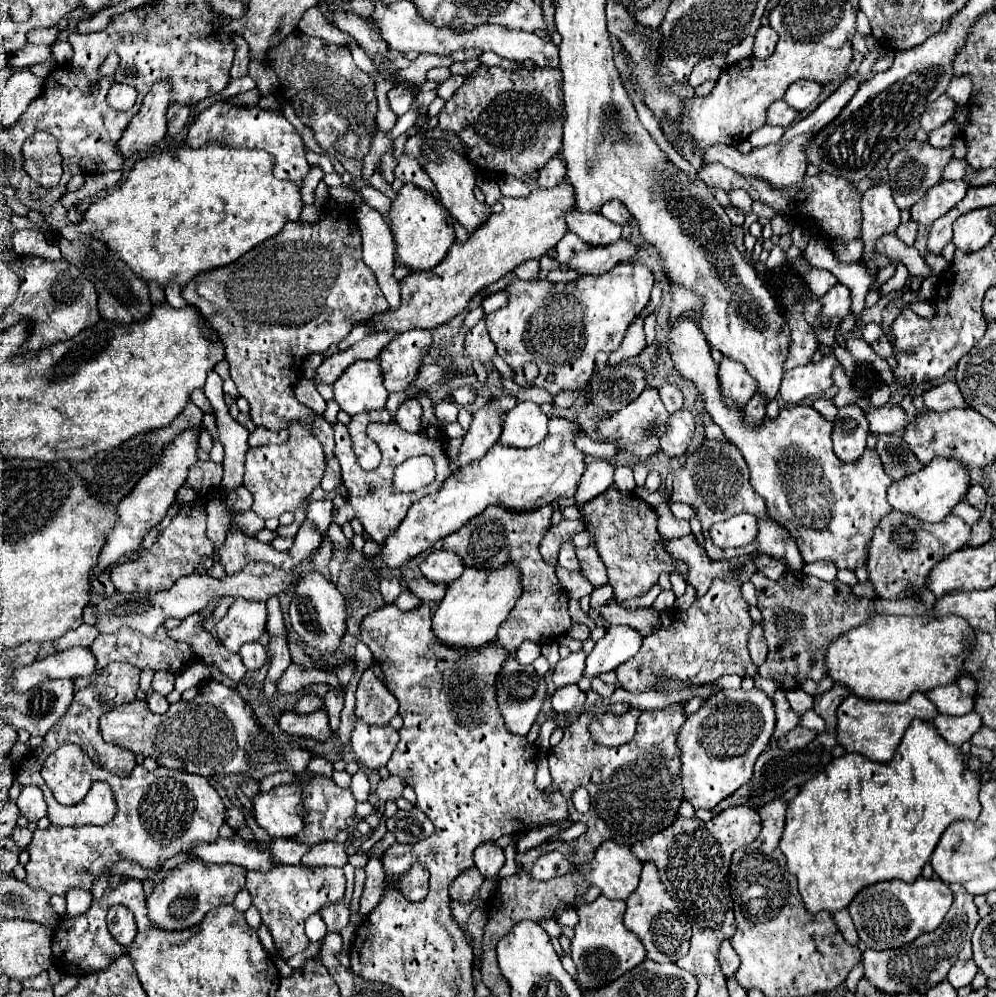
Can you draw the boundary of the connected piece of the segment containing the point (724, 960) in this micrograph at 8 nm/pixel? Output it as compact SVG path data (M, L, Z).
M722 941L720 949L718 949L718 961L720 961L722 973L724 973L726 977L732 977L732 975L736 973L736 969L738 969L738 963L740 963L740 959L738 959L736 951L732 949L730 941Z

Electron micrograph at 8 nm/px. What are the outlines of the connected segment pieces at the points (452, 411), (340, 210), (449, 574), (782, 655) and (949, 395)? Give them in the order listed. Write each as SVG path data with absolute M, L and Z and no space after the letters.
M440 401L434 409L436 417L440 419L442 425L448 425L448 423L454 423L456 421L456 415L458 415L458 405L454 401Z
M336 205L334 209L328 209L326 211L328 215L316 223L316 225L298 225L298 223L286 223L286 227L272 239L264 241L262 245L254 247L252 251L248 251L246 255L242 255L238 261L226 265L226 267L220 267L220 269L214 269L214 271L208 271L208 273L202 273L198 275L198 279L194 279L192 283L188 283L184 289L182 289L182 297L194 305L206 319L208 323L218 331L220 339L222 339L222 345L224 345L224 353L226 353L226 361L230 363L230 377L232 381L236 383L238 387L238 393L240 397L244 397L248 403L250 403L250 419L254 421L256 427L268 427L268 429L282 429L282 427L288 427L290 421L294 419L308 419L312 417L312 431L314 435L318 437L318 441L322 443L324 447L324 453L326 457L332 455L332 441L334 441L334 429L330 423L326 423L320 415L314 415L306 405L302 405L296 397L294 397L294 385L298 383L300 379L300 373L302 373L302 363L304 363L304 357L310 355L310 353L324 353L328 351L332 345L338 345L350 331L354 325L358 325L360 321L366 321L370 315L376 315L376 313L382 313L388 309L388 301L384 299L380 287L378 287L378 281L376 281L376 275L364 265L362 261L362 239L360 239L360 229L358 229L358 223L356 223L356 217L354 217L354 209L350 207L344 207L344 205Z
M438 549L438 551L432 551L420 563L420 571L430 583L450 585L454 579L458 579L462 575L464 567L462 567L462 563L458 563L458 555L454 555L452 551L446 551L446 549Z
M754 573L750 581L756 587L758 609L762 613L762 631L768 643L768 657L758 667L758 673L772 679L780 689L796 689L806 679L820 681L826 673L824 653L826 643L838 635L862 625L874 615L872 599L852 597L852 589L842 581L832 583L820 581L816 577L806 577L802 573L788 573L778 581L766 579L762 573Z
M946 381L938 387L932 387L932 389L924 391L922 399L924 399L926 409L938 411L938 413L944 413L944 411L954 409L954 407L966 407L964 399L962 399L962 393L958 391L958 385L954 381Z

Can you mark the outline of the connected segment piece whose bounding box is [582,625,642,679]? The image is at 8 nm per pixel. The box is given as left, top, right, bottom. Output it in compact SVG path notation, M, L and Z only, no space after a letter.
M616 625L606 631L606 635L594 645L592 653L586 657L586 669L582 677L596 677L608 671L614 671L618 665L626 663L638 653L638 647L642 645L642 635L628 627L628 625Z

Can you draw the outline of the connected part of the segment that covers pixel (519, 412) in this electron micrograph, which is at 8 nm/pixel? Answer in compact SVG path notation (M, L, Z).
M516 403L516 407L506 415L498 443L516 449L534 447L546 437L546 427L548 417L536 403Z

